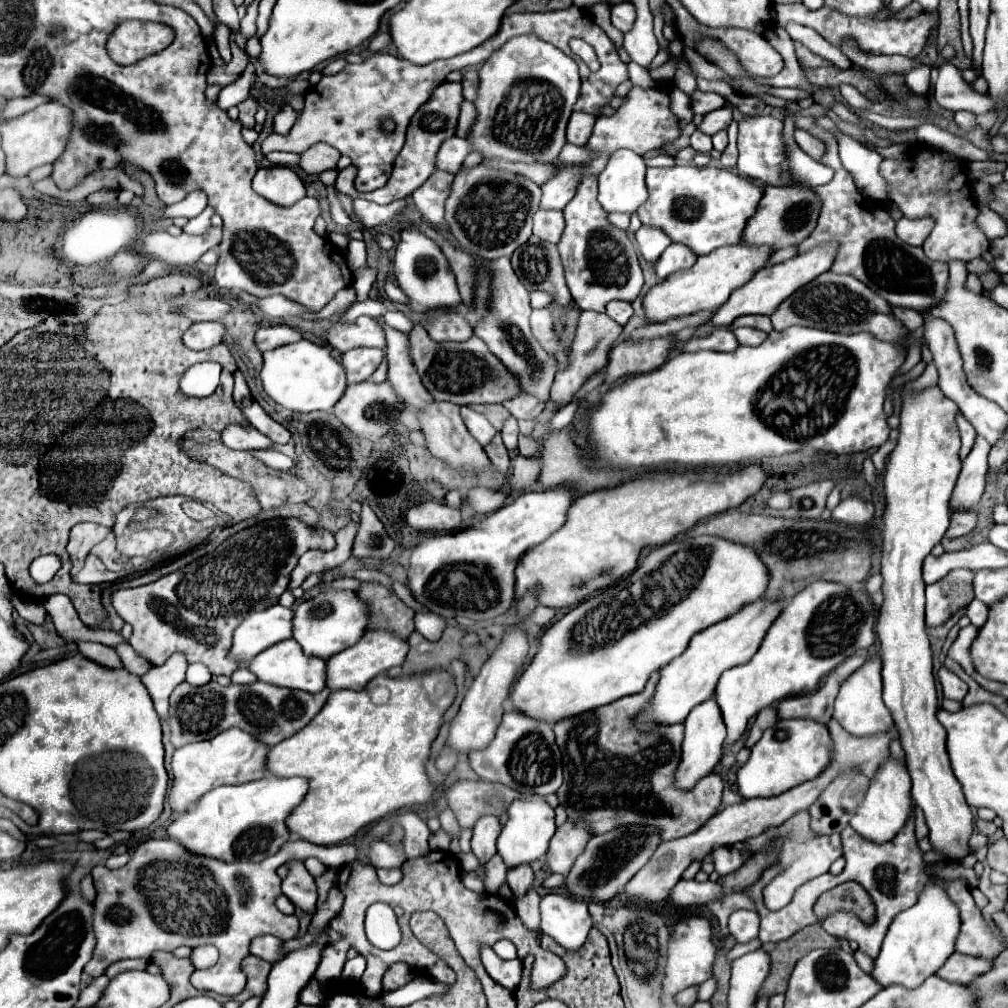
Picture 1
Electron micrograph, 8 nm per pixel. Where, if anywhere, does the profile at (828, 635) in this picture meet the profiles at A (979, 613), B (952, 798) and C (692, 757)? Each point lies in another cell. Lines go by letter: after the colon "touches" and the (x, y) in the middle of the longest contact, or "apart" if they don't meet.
A: apart
B: touches (874, 627)
C: touches (722, 720)

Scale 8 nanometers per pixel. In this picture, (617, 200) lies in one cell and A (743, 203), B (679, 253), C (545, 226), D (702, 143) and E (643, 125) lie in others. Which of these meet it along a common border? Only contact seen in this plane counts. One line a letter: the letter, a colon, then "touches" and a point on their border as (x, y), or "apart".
A: touches (646, 188)
B: apart
C: apart
D: apart
E: touches (616, 151)

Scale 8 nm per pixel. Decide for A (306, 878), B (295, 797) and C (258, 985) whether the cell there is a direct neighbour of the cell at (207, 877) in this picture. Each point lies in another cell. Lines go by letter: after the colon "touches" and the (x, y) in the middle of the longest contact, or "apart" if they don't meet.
A: touches (295, 858)
B: touches (222, 859)
C: touches (245, 977)

